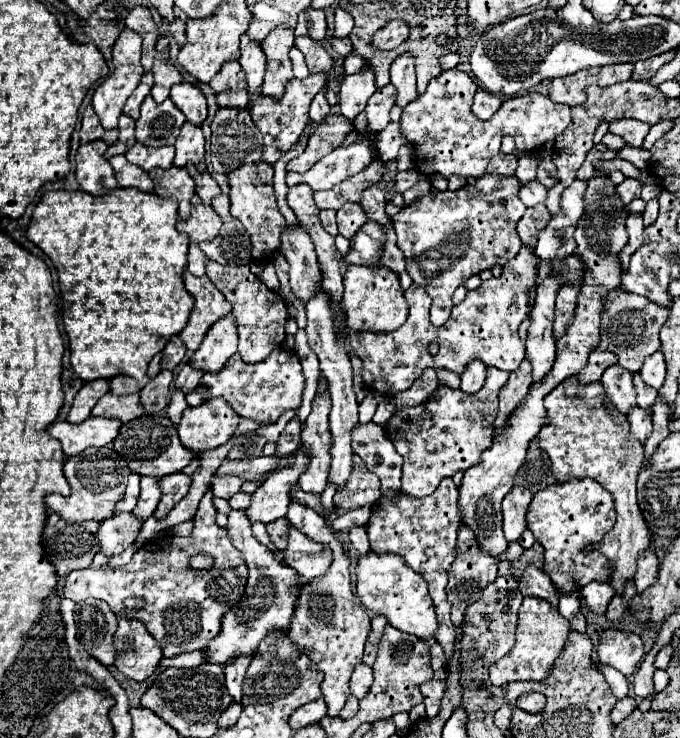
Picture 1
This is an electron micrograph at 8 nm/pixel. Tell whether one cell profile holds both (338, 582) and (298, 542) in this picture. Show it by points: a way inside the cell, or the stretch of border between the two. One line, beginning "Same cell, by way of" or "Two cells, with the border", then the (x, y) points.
Two cells, with the border (292, 525), (301, 532), (304, 532), (311, 540), (314, 540), (316, 543), (327, 544), (332, 550), (332, 564), (327, 573), (305, 584)

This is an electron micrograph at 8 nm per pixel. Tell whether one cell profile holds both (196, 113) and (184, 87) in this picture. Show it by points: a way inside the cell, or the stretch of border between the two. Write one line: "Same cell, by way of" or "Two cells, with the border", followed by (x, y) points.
Same cell, by way of (194, 101)

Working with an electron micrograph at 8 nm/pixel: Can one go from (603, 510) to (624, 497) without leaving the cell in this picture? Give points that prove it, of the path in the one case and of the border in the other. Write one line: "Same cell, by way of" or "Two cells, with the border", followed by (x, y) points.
Two cells, with the border (556, 483), (568, 482), (570, 479), (575, 478), (592, 478), (611, 493), (616, 512), (615, 525), (603, 536), (602, 541), (595, 546)

